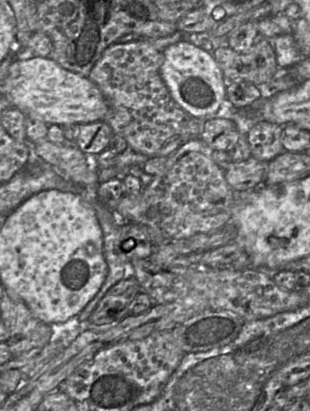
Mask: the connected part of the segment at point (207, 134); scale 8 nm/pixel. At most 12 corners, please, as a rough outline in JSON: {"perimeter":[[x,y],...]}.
{"perimeter":[[227,118],[205,119],[199,139],[225,151],[239,135]]}

